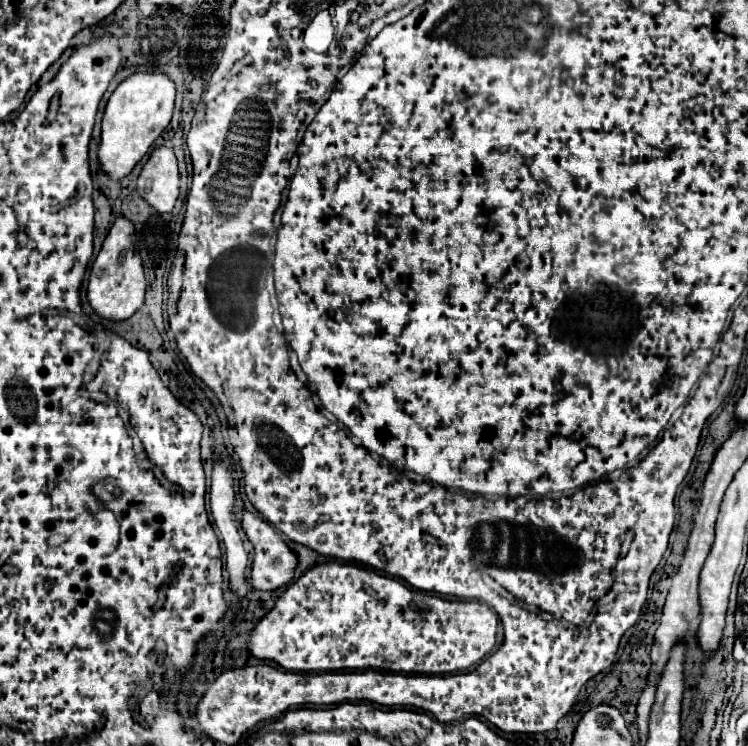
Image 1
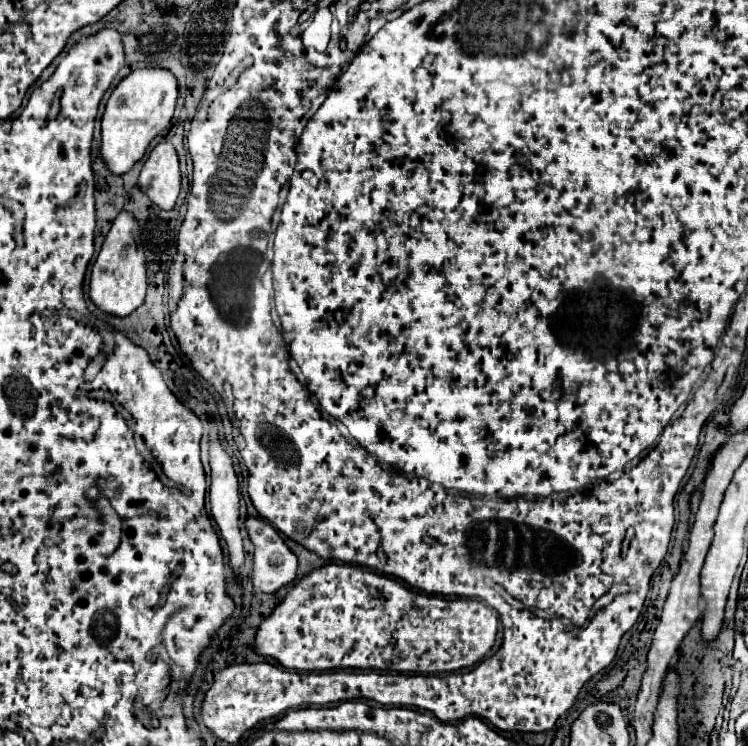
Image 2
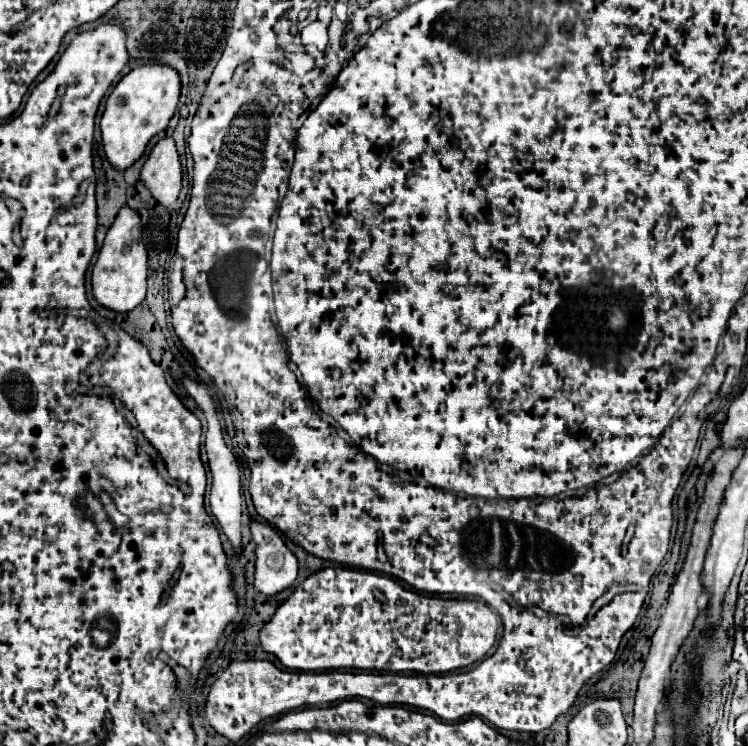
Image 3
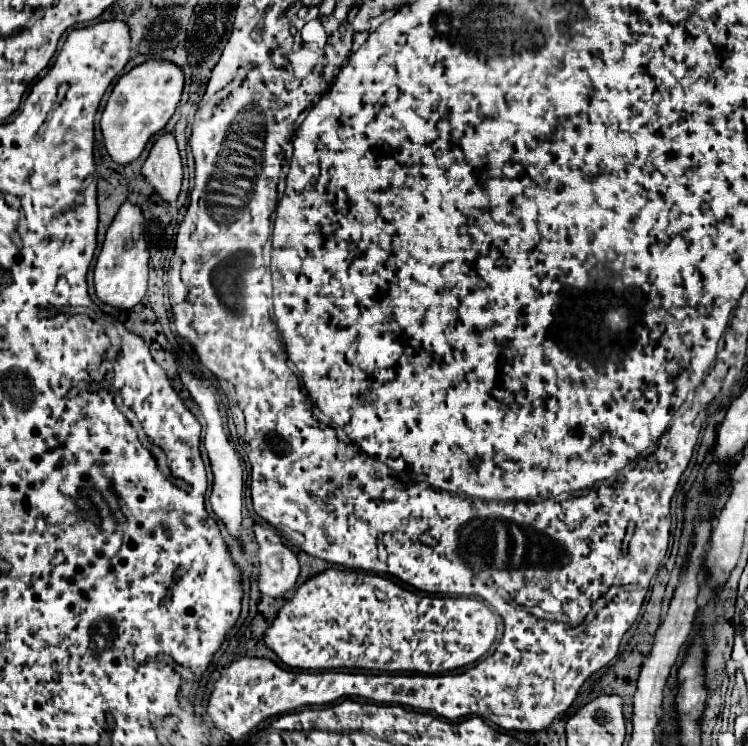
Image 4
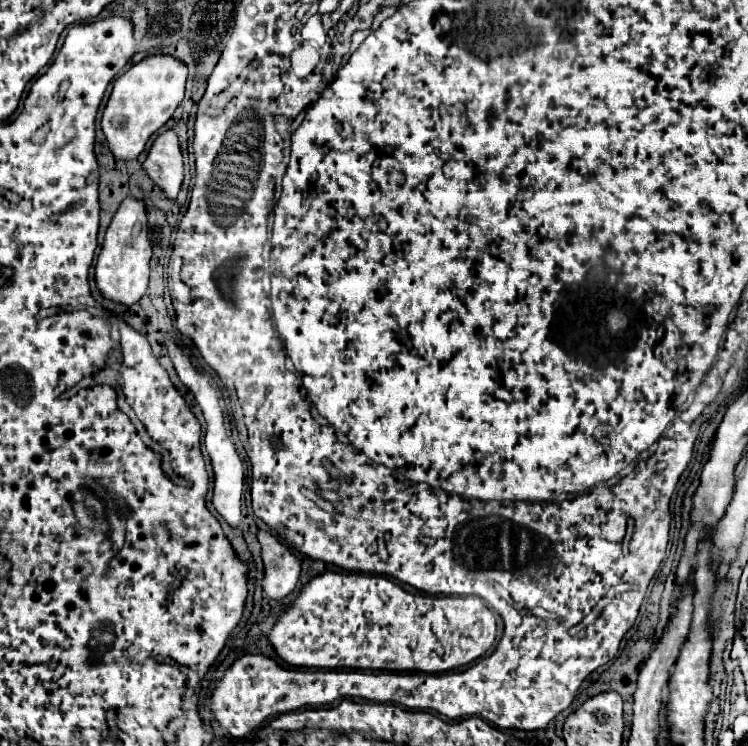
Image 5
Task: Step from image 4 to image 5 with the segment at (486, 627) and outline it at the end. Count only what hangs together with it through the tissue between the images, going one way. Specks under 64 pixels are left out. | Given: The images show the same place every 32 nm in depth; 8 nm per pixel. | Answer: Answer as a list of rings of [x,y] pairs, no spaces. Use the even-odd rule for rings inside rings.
[[[324,572],[304,584],[292,604],[278,616],[268,634],[276,654],[294,668],[418,670],[442,674],[484,656],[496,640],[496,618],[478,596],[420,596],[402,590],[384,576],[358,572]]]

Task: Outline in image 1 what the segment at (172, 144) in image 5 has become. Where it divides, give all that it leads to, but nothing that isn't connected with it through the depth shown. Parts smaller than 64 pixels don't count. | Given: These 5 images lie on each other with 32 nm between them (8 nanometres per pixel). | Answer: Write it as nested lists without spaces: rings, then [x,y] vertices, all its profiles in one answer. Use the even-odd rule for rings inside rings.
[[[170,146],[156,148],[138,176],[136,192],[156,212],[166,214],[172,212],[176,204],[178,186],[180,186],[180,174],[178,174],[178,162],[172,148]]]

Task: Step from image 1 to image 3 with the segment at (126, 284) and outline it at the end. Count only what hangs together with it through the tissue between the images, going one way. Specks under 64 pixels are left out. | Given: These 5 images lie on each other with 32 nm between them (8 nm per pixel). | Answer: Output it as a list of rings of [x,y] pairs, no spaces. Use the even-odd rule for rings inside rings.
[[[124,206],[114,224],[110,226],[104,246],[98,252],[96,264],[92,268],[92,296],[96,302],[108,310],[114,310],[118,314],[126,314],[134,310],[138,304],[142,304],[146,296],[146,278],[148,278],[148,256],[146,248],[140,240],[140,216]]]

